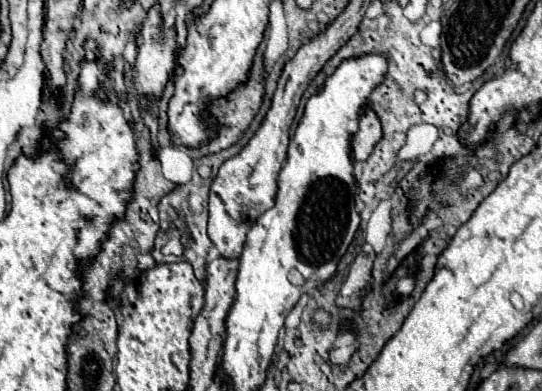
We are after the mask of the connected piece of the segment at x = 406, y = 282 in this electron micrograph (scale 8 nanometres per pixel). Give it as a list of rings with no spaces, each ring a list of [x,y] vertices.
[[[412,267],[408,269],[408,275],[404,275],[404,277],[400,277],[398,279],[398,283],[396,283],[396,295],[402,295],[402,297],[408,297],[410,293],[412,293],[412,289],[414,289],[414,279],[410,277],[410,273],[412,273]]]

